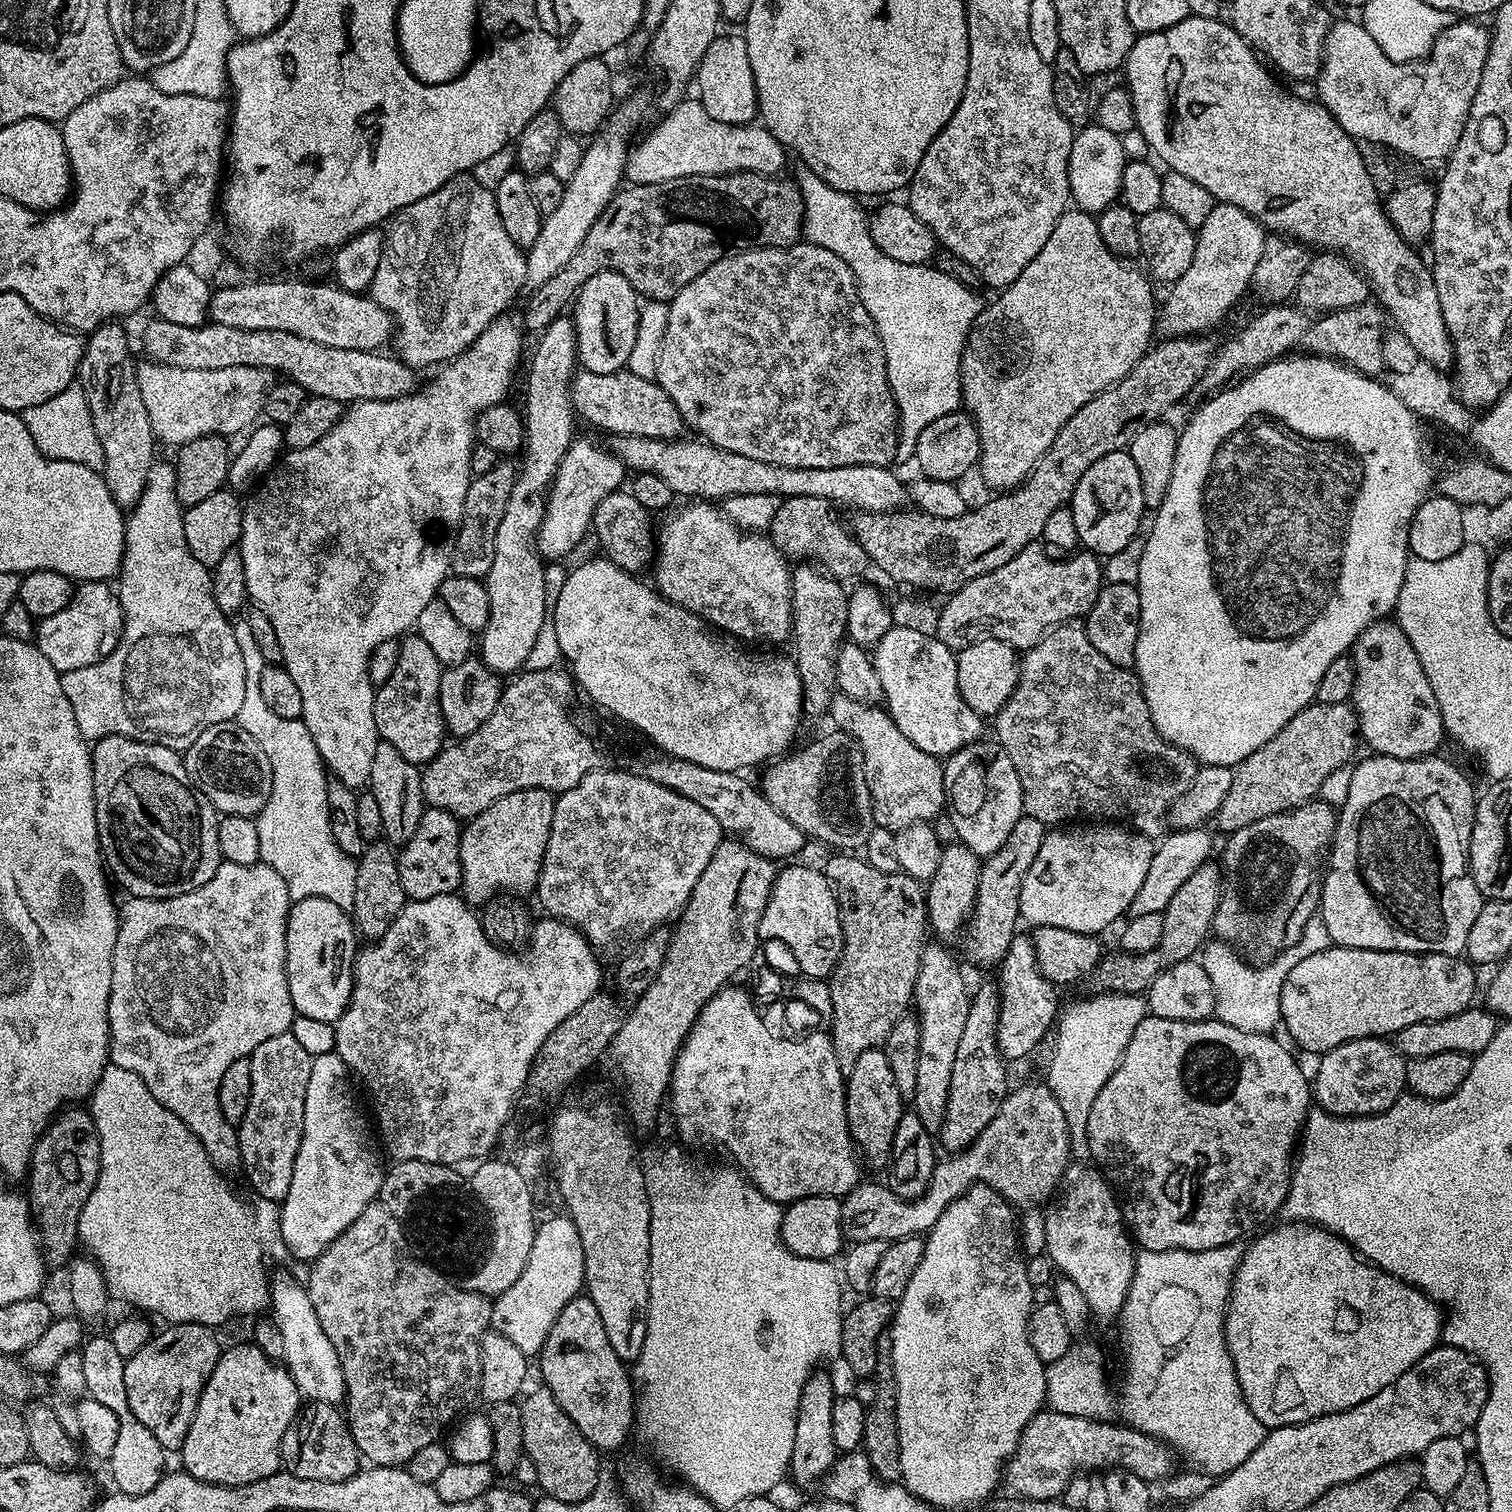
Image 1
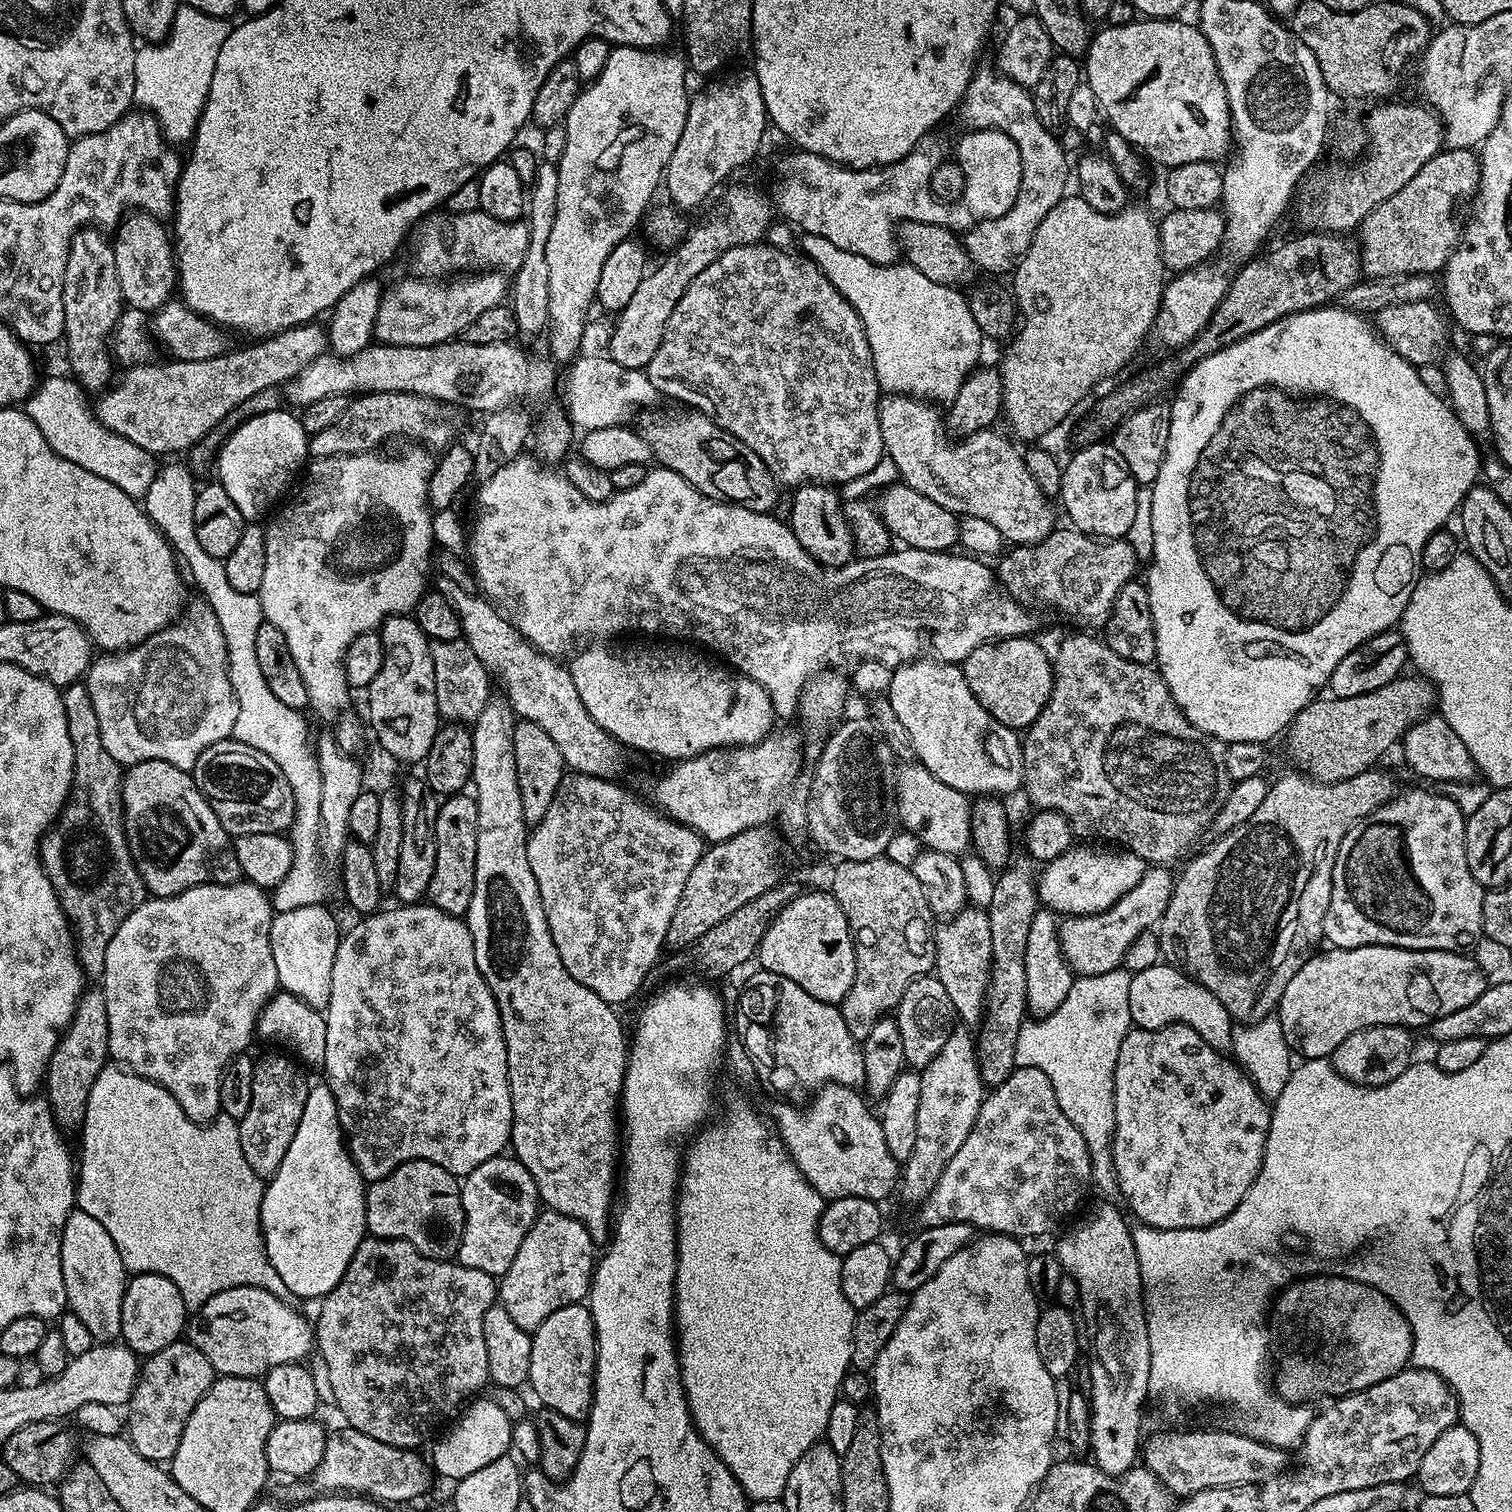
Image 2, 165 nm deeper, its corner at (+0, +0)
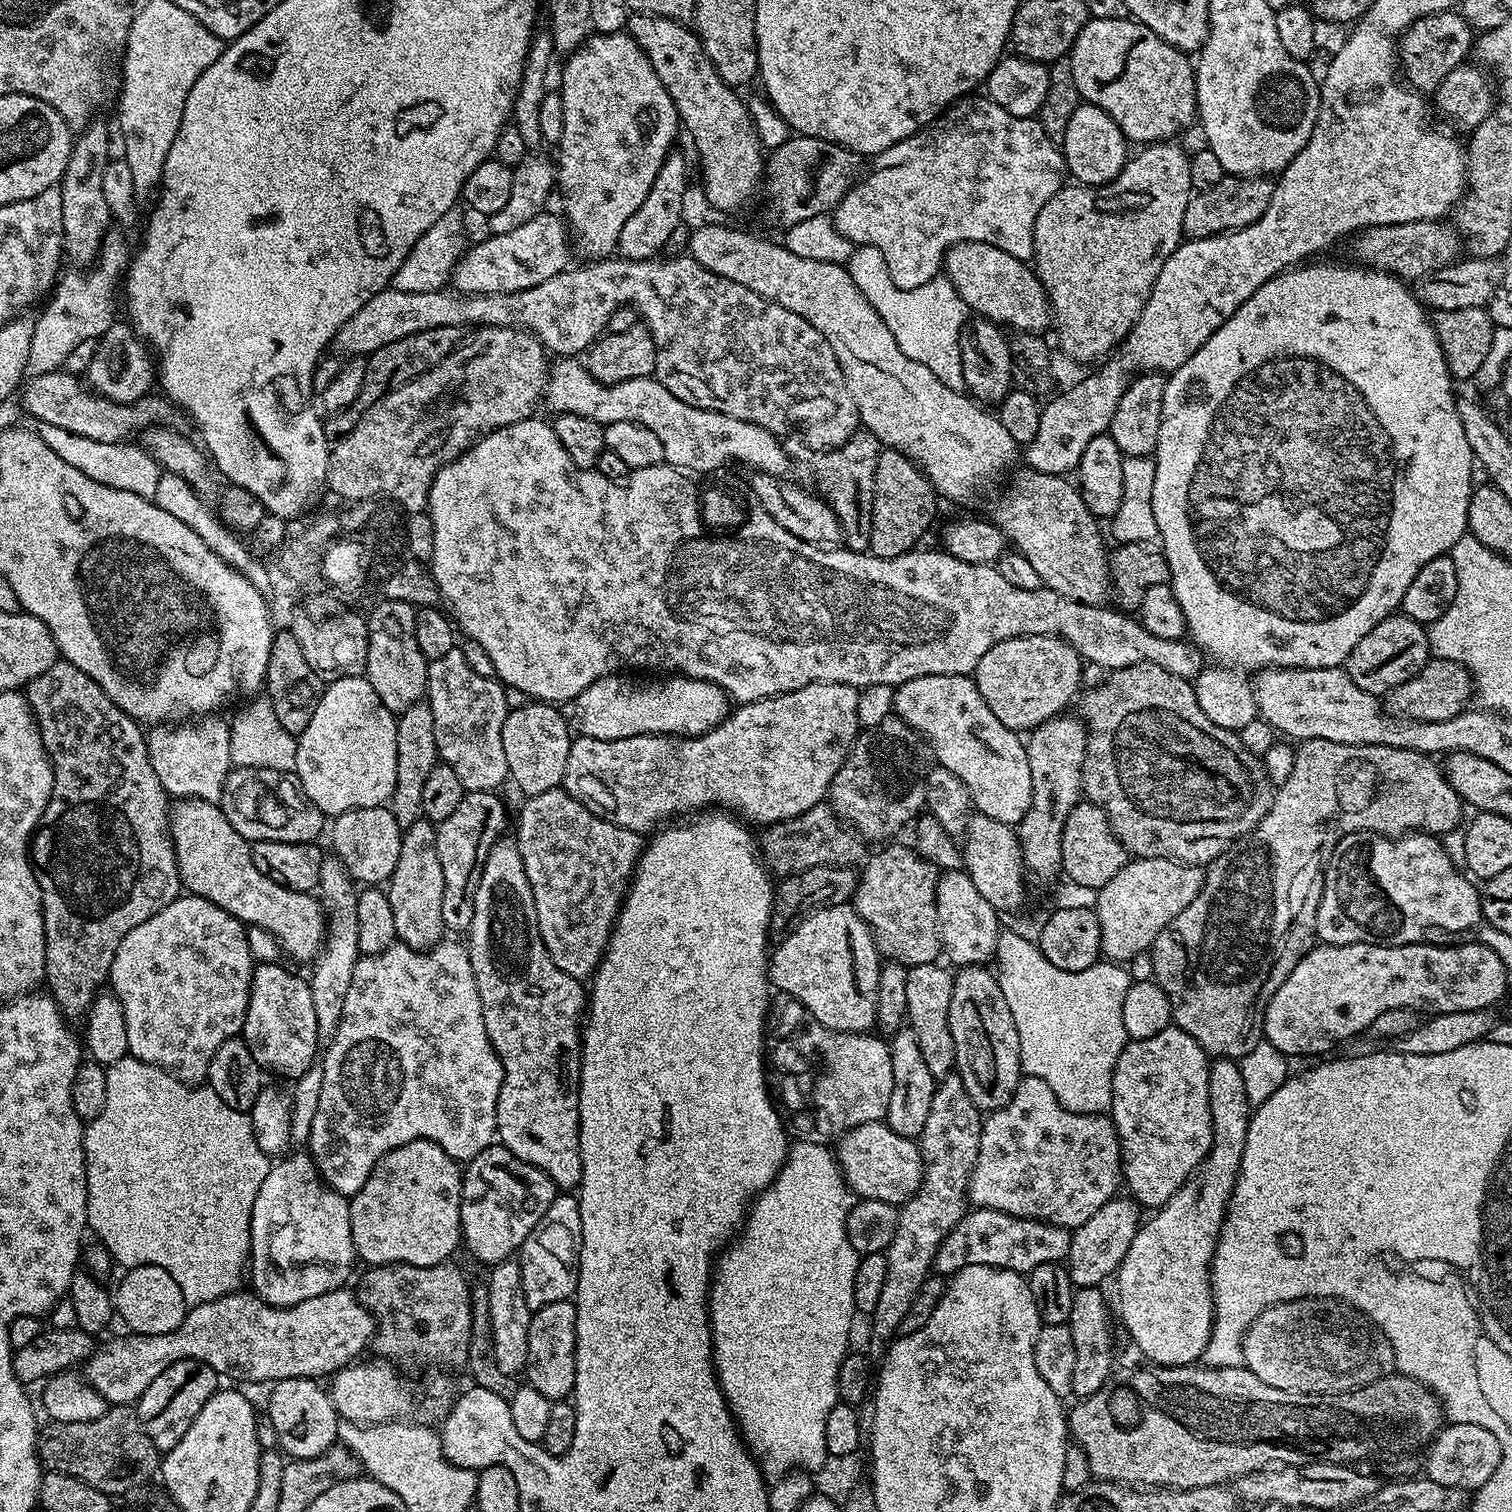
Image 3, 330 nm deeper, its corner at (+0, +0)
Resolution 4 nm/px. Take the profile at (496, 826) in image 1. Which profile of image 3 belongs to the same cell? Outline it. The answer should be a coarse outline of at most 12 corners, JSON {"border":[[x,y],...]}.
{"border":[[520,702],[502,722],[511,783],[525,797],[564,783],[565,713]]}

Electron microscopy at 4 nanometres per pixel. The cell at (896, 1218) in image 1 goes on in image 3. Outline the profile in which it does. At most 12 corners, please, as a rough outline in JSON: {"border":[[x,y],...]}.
{"border":[[1042,1078],[980,1125],[977,1208],[1075,1230],[1121,1187],[1111,1115]]}

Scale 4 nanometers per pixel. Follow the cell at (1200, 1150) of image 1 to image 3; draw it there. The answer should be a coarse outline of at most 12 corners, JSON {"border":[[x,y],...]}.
{"border":[[1169,1026],[1125,1044],[1122,1180],[1157,1210],[1211,1149],[1210,1057]]}

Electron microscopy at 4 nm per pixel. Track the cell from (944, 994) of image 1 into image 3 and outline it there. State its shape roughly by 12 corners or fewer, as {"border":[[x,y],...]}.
{"border":[[959,1074],[918,1138],[924,1181],[899,1205],[872,1344],[900,1332],[938,1246],[969,1211],[982,1113]]}

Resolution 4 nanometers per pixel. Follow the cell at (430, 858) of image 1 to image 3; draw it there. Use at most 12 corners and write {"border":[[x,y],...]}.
{"border":[[465,792],[436,824],[442,922],[467,933],[474,894],[508,812]]}

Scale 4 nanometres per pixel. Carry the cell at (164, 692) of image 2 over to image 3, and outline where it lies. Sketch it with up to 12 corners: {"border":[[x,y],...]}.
{"border":[[208,714],[147,733],[172,798],[219,801],[230,728]]}

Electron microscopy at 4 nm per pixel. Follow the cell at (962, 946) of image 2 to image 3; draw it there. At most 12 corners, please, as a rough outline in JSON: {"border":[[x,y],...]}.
{"border":[[961,967],[955,1071],[981,1113],[1014,1098],[1018,1026],[995,971]]}

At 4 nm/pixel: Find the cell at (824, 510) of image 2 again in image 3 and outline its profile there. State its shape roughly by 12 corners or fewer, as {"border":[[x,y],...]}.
{"border":[[858,430],[812,468],[849,552],[868,552],[880,440]]}

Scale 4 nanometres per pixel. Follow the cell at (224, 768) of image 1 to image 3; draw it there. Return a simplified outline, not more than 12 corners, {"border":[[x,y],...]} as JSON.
{"border":[[233,767],[218,801],[249,842],[306,844],[323,812],[289,773]]}

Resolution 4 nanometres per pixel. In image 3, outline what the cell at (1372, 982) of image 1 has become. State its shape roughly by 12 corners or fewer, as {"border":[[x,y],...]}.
{"border":[[1486,945],[1313,946],[1264,1011],[1289,1058],[1378,1014],[1492,1008]]}

